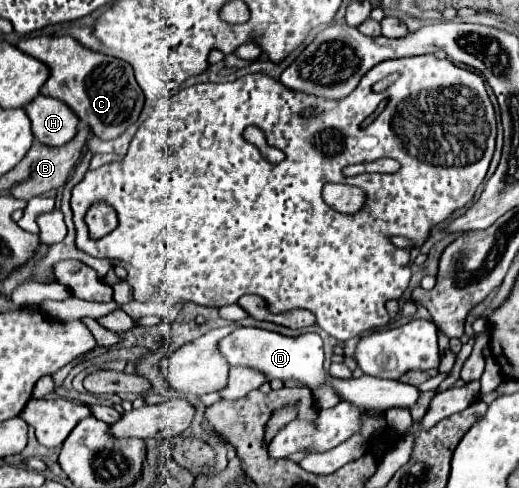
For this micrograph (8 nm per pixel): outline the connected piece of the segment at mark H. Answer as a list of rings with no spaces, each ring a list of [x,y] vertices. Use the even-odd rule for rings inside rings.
[[[37,95],[25,107],[25,113],[31,119],[33,137],[43,145],[51,147],[65,145],[77,133],[79,125],[77,115],[63,101],[57,101],[53,97]]]

